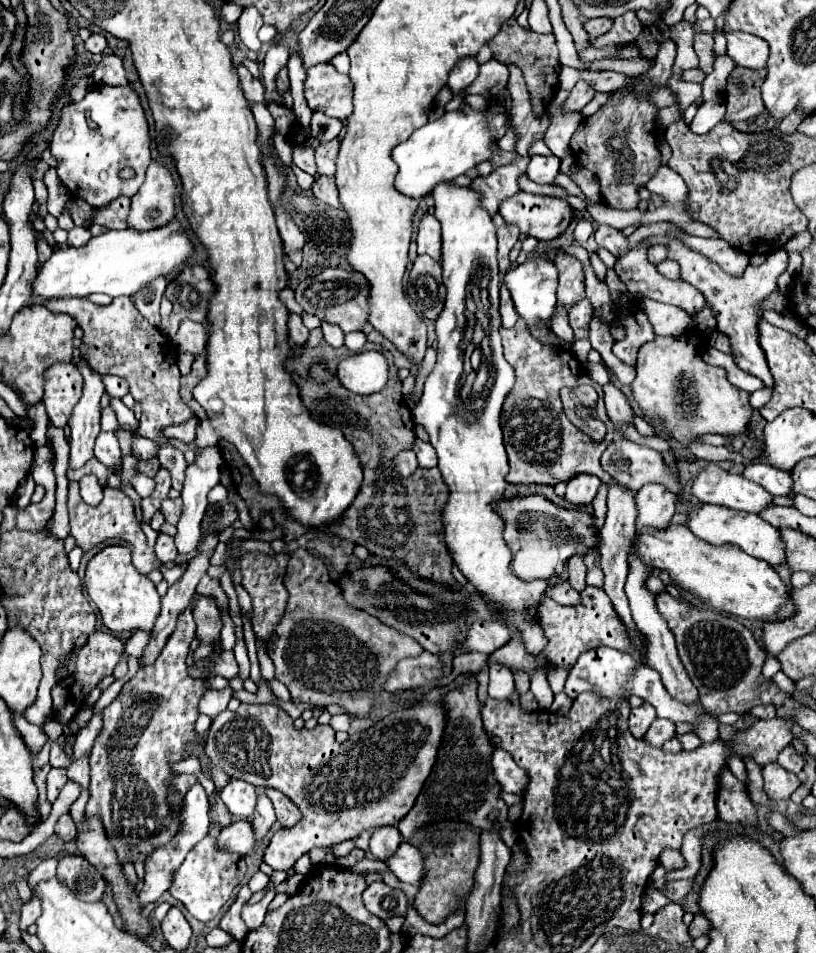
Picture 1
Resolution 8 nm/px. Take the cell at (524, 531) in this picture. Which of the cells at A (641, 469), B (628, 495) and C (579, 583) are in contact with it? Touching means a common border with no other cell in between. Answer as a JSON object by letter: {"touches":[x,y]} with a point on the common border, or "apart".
{"A":"apart","B":{"touches":[600,541]},"C":{"touches":[574,555]}}

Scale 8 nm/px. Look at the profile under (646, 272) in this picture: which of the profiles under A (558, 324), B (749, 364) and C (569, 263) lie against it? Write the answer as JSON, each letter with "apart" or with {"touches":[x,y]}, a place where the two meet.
{"A":"apart","B":{"touches":[695,287]},"C":"apart"}

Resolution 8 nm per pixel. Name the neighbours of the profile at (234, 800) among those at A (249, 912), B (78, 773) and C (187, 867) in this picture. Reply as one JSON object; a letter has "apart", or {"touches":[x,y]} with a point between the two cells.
{"A":"apart","B":"apart","C":"apart"}

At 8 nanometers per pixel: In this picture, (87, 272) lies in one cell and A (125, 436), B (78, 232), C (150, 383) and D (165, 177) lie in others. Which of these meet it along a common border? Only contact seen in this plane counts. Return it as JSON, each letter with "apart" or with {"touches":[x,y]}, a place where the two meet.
{"A":"apart","B":{"touches":[81,244]},"C":{"touches":[64,297]},"D":{"touches":[150,228]}}

